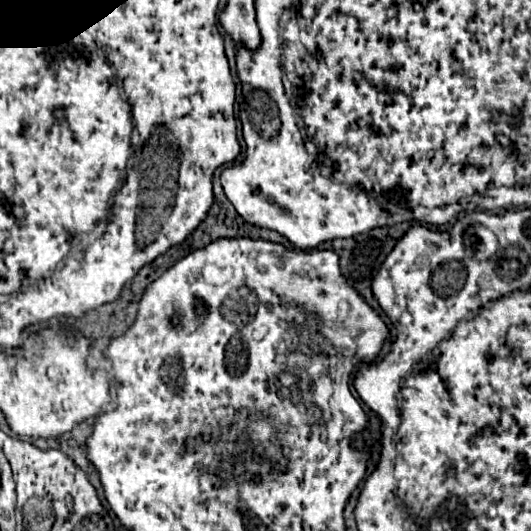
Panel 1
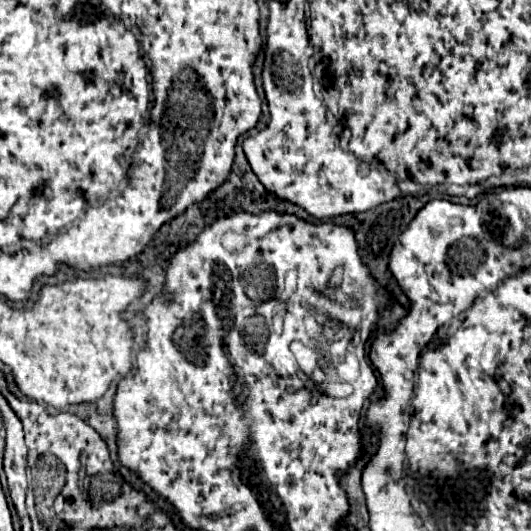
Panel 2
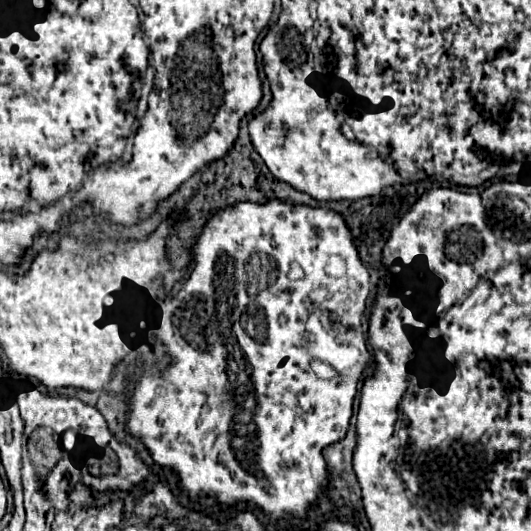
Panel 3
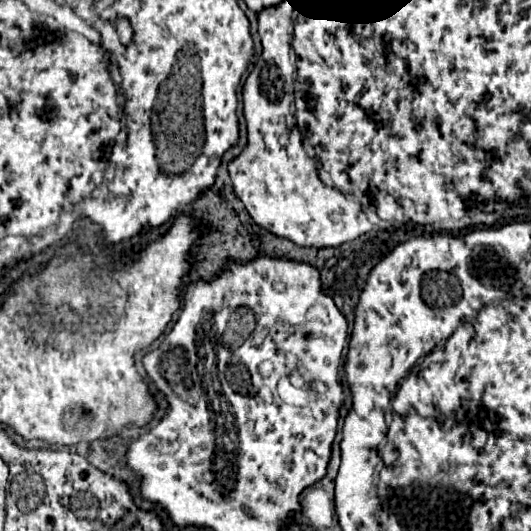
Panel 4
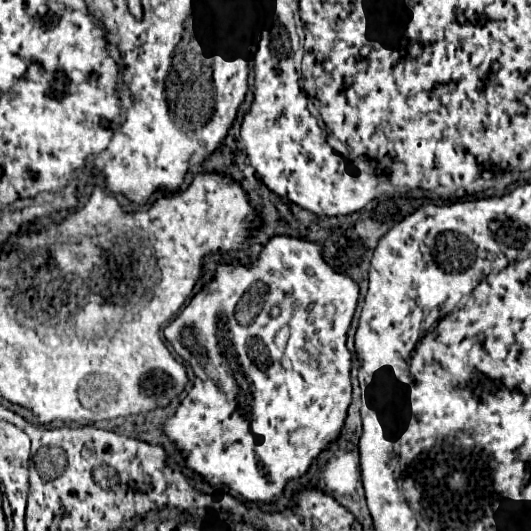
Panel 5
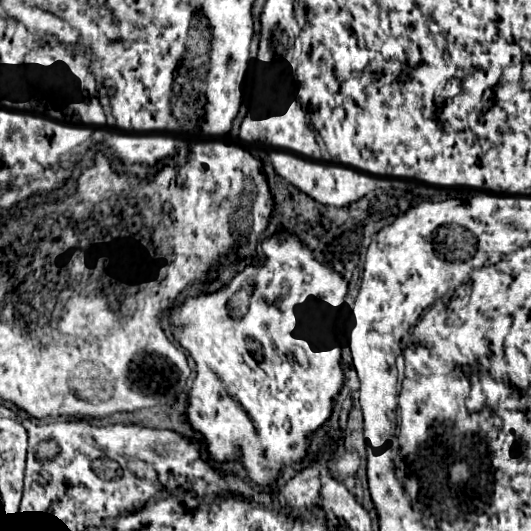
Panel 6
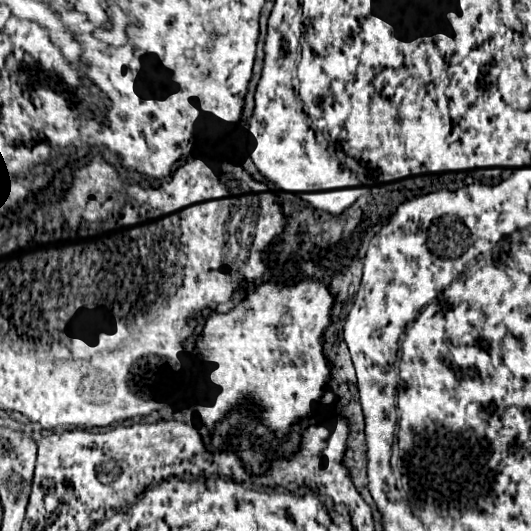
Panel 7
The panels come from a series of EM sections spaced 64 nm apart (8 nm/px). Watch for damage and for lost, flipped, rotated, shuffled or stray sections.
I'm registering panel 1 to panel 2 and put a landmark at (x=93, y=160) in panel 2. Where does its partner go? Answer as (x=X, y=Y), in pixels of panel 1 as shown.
(x=69, y=197)

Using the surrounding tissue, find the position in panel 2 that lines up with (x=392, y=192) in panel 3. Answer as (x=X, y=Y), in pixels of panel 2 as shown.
(x=388, y=205)

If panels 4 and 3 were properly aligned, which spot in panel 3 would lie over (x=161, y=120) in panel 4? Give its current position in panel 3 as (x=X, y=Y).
(x=179, y=72)

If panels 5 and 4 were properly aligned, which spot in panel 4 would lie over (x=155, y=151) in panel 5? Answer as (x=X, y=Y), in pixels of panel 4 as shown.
(x=142, y=178)

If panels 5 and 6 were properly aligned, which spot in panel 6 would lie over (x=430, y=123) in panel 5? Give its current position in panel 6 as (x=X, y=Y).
(x=430, y=143)

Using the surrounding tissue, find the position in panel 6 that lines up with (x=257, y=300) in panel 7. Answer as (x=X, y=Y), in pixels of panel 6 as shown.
(x=256, y=290)

